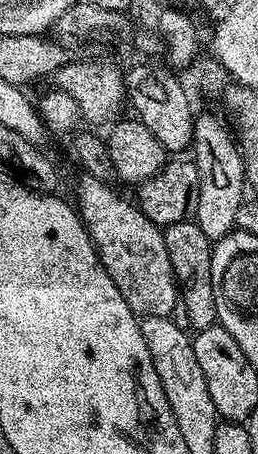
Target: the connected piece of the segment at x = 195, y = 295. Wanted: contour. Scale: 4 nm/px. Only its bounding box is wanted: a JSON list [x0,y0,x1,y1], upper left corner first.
[163,220,221,332]

